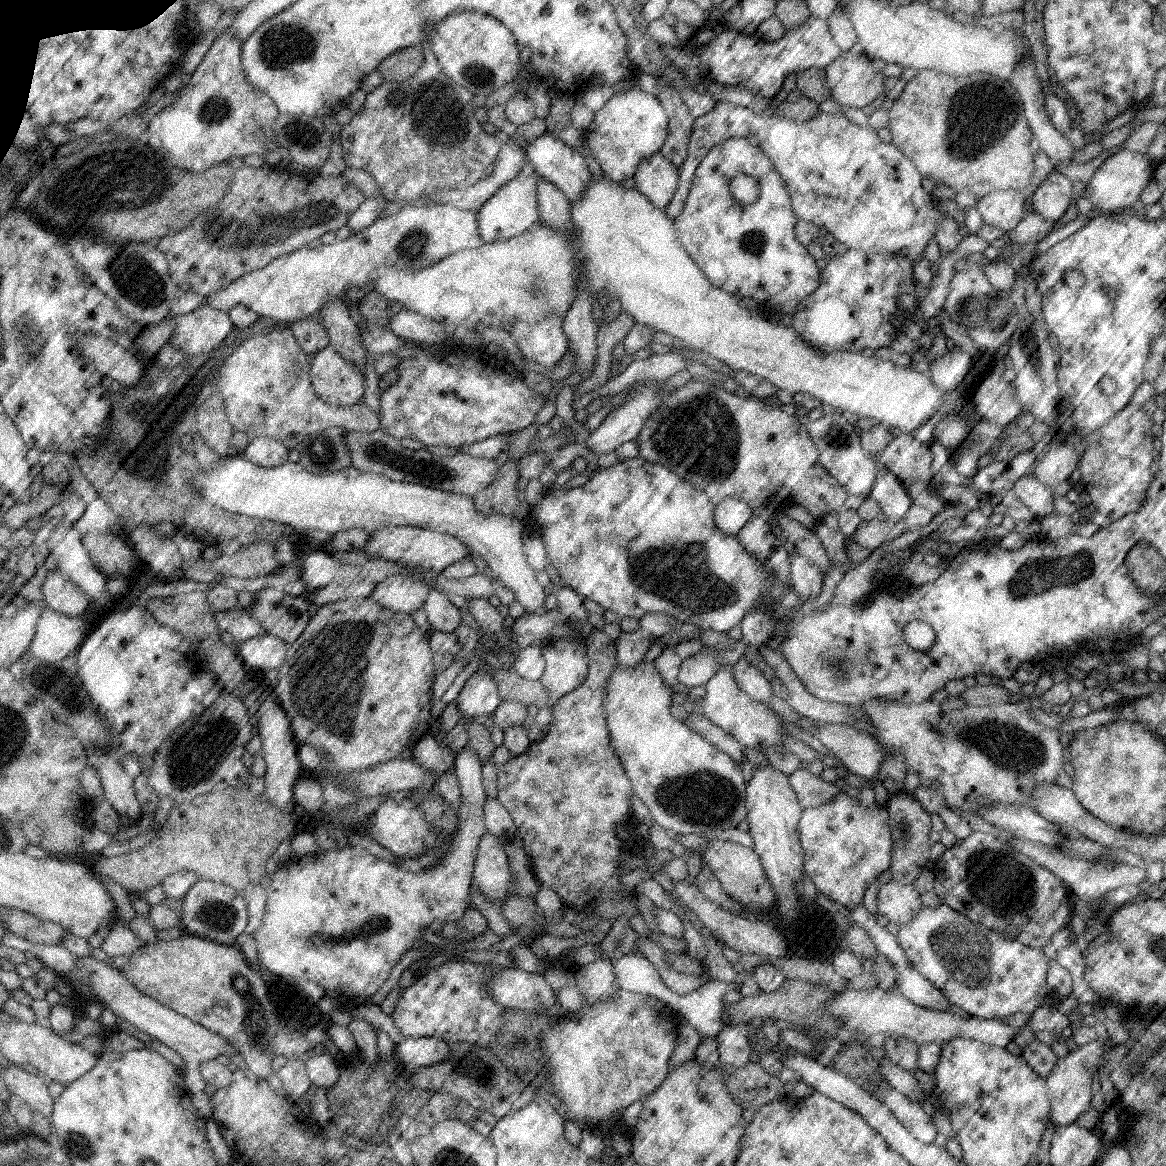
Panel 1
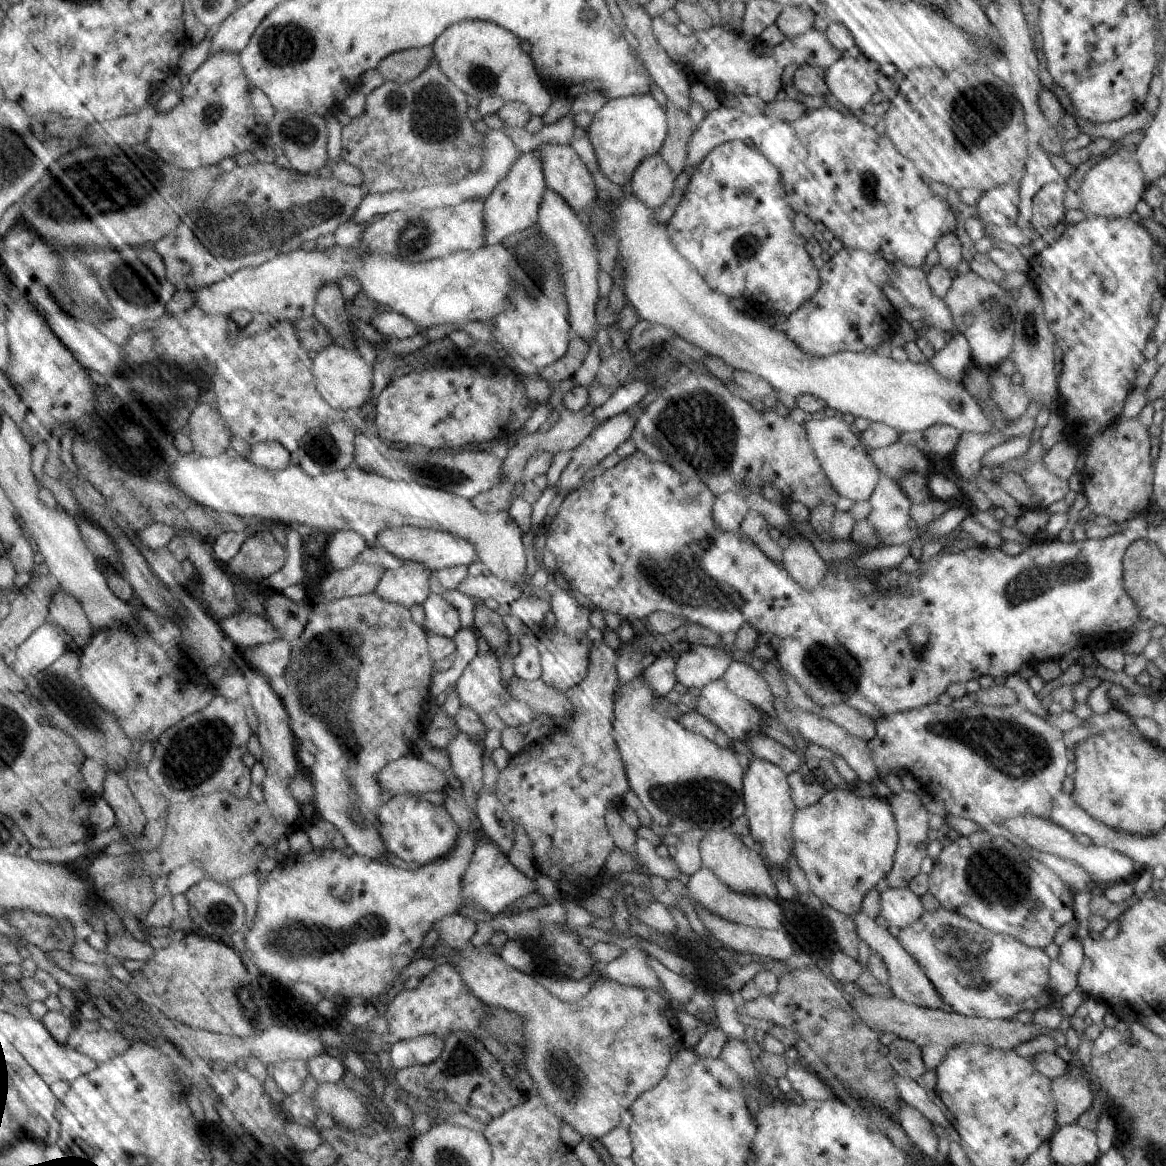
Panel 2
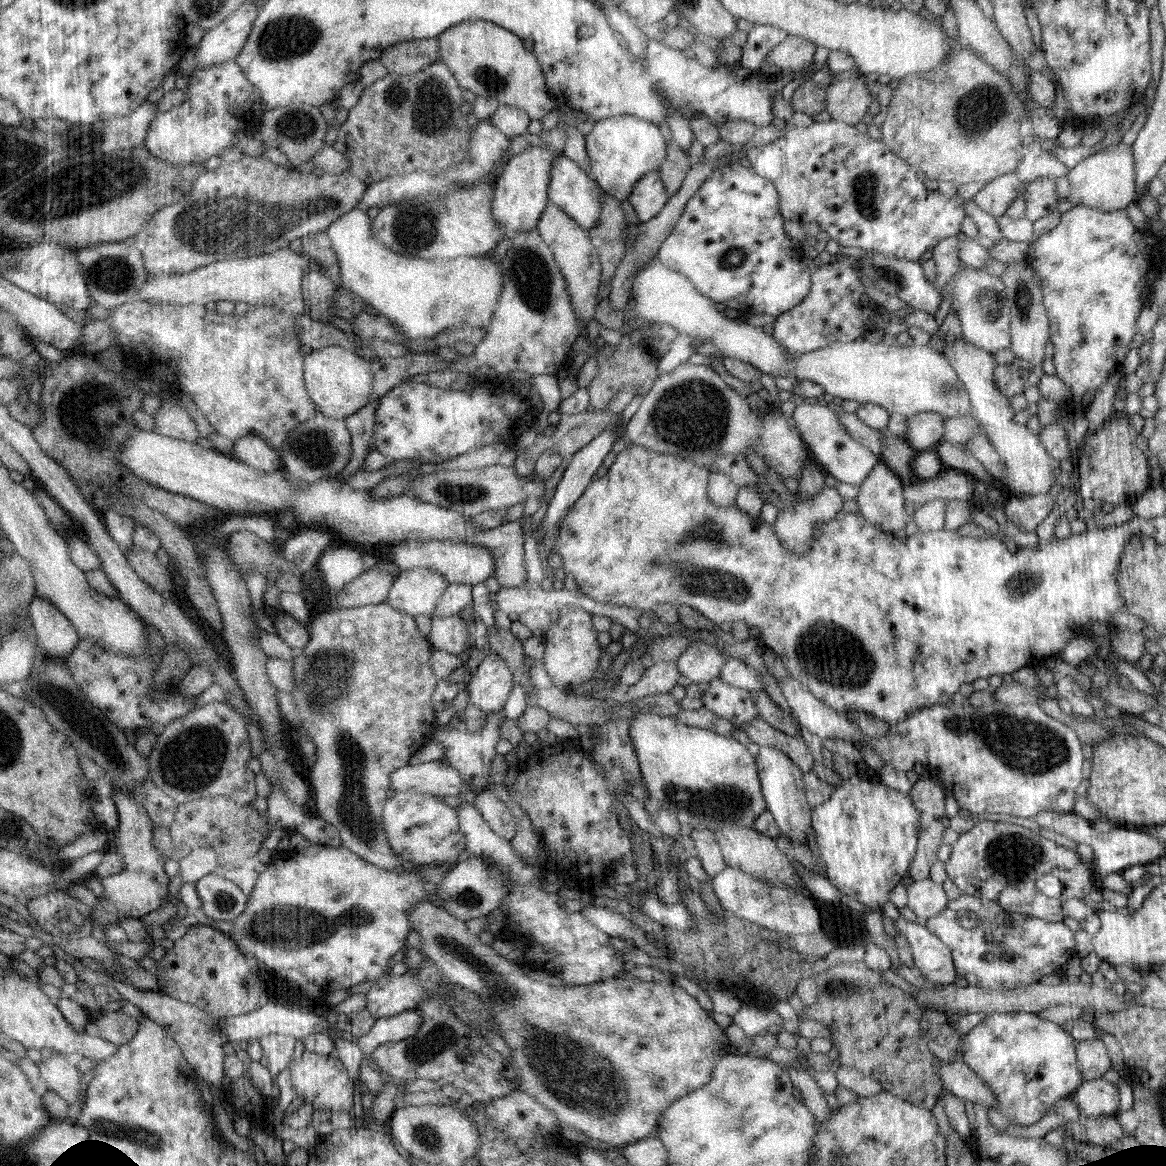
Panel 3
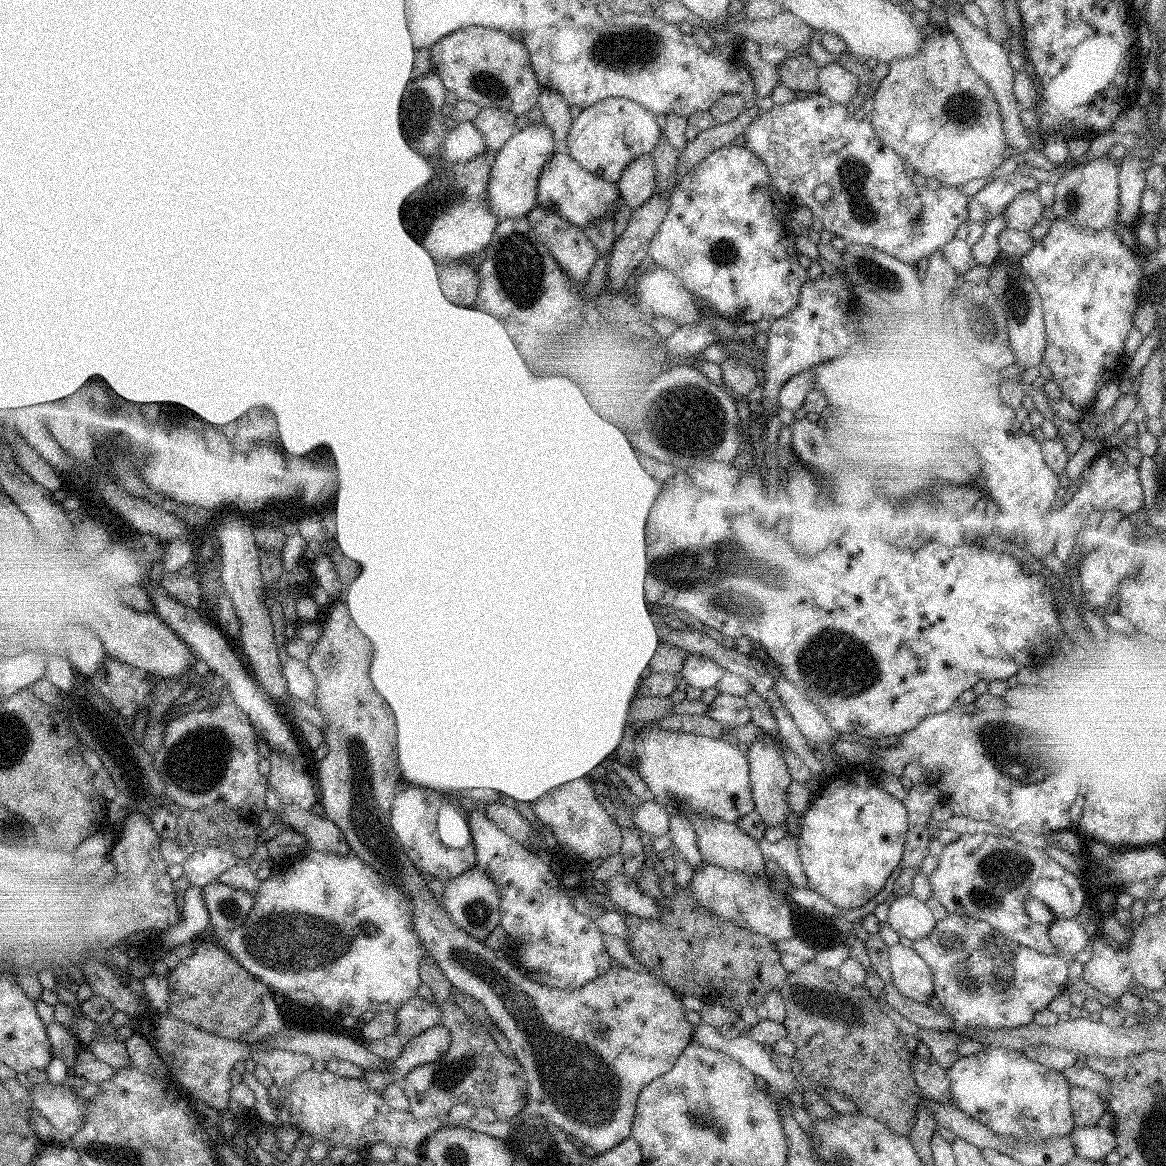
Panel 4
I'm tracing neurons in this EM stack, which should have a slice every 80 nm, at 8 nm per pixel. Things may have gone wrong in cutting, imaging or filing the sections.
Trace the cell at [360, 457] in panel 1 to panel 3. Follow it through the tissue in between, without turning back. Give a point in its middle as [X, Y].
[471, 491]

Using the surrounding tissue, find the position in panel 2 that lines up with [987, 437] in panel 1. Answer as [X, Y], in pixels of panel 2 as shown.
[987, 437]

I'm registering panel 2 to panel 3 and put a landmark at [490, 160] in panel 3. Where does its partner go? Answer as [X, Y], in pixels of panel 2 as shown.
[488, 161]

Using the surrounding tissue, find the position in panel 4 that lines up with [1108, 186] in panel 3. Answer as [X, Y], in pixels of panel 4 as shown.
[1100, 197]

